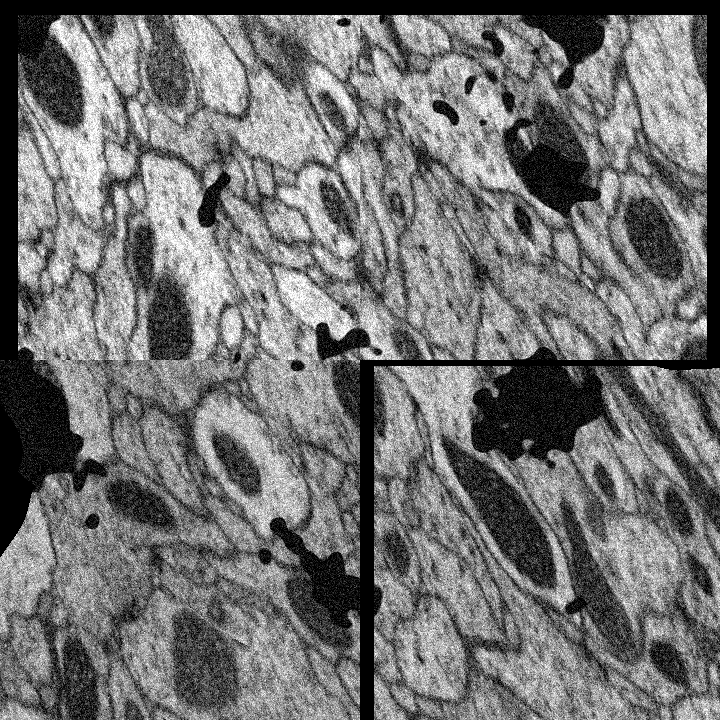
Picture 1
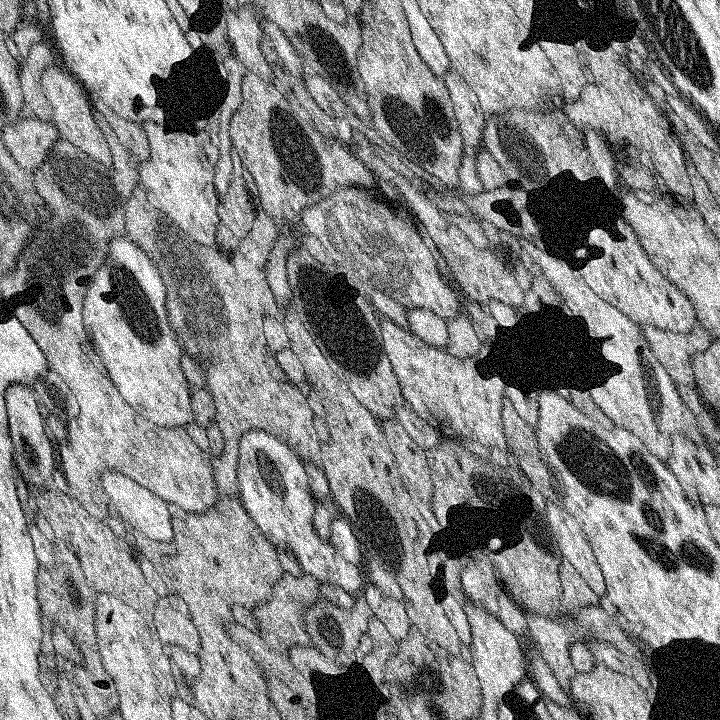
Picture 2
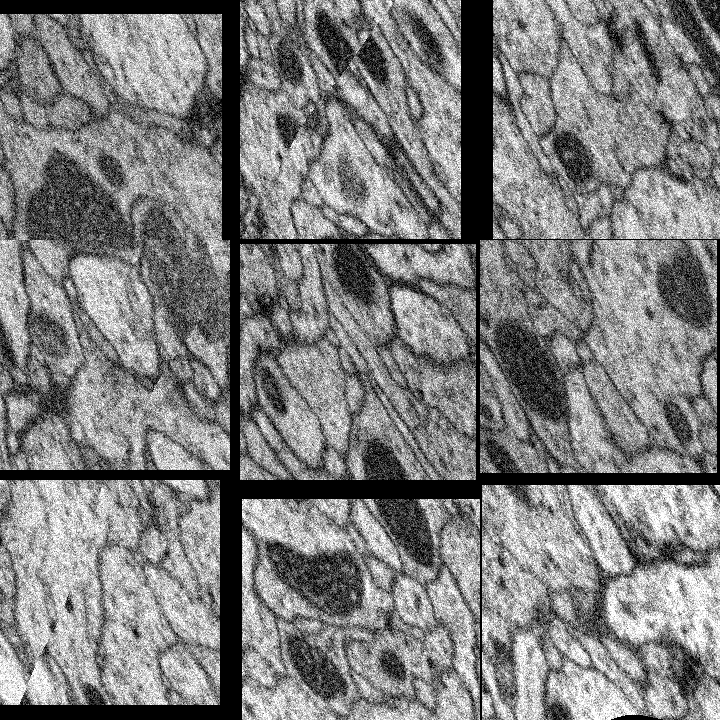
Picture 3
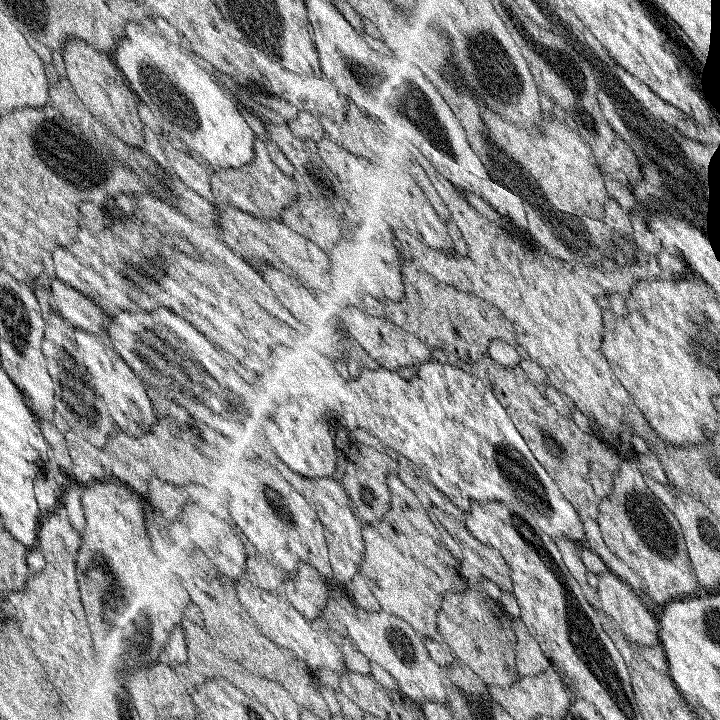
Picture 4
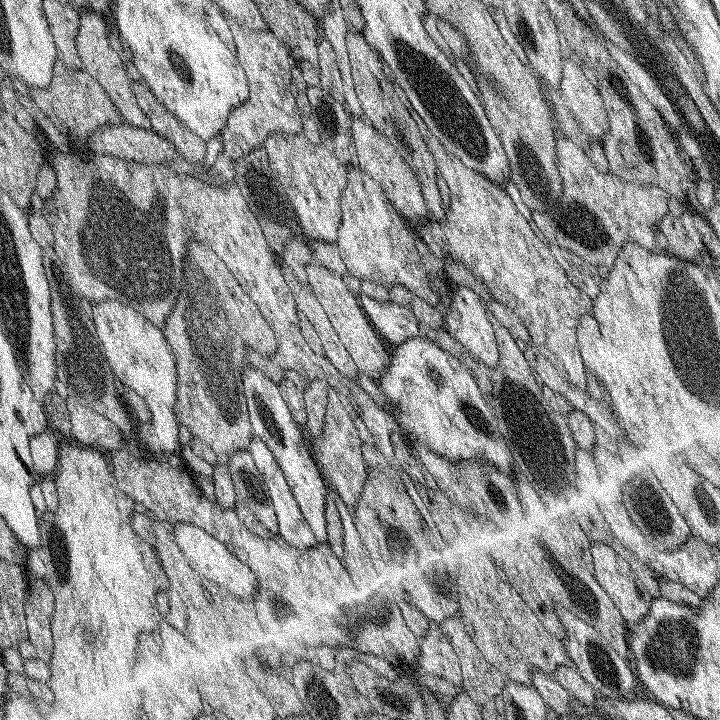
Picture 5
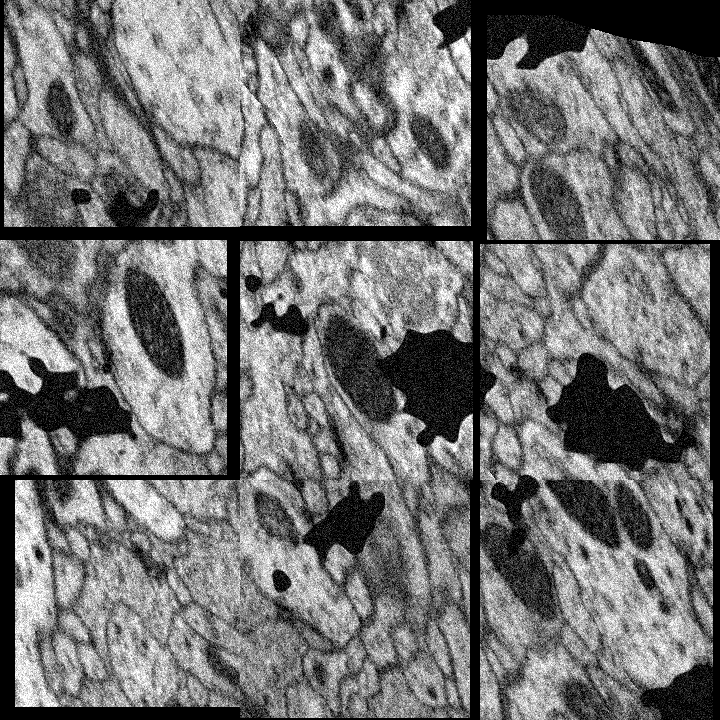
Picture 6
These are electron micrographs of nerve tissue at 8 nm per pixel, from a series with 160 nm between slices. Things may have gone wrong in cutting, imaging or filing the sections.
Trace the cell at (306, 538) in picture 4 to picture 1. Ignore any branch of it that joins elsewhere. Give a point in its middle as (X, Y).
(320, 193)

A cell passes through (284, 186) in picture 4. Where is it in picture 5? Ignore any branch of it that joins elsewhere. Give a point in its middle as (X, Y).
(272, 108)

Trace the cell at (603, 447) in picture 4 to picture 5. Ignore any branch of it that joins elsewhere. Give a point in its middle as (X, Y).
(541, 444)

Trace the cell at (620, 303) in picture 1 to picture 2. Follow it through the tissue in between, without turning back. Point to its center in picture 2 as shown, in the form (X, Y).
(572, 543)

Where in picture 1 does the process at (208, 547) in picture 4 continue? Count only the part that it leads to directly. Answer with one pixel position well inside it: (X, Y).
(286, 225)

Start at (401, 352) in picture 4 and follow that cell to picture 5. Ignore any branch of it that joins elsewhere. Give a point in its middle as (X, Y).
(399, 324)

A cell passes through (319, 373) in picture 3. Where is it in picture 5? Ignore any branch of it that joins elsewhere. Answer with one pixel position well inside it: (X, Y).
(340, 454)

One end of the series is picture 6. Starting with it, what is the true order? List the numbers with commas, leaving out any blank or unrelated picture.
6, 2, 3, 5, 1, 4

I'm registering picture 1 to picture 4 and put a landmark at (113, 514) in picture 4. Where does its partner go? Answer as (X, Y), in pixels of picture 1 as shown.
(192, 193)

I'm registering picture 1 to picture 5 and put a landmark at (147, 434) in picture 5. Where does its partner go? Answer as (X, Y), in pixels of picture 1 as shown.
(220, 143)

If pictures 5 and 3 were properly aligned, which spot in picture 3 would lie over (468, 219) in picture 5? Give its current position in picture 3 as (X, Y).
(453, 161)

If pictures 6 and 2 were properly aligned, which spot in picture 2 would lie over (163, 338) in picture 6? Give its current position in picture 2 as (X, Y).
(134, 306)

